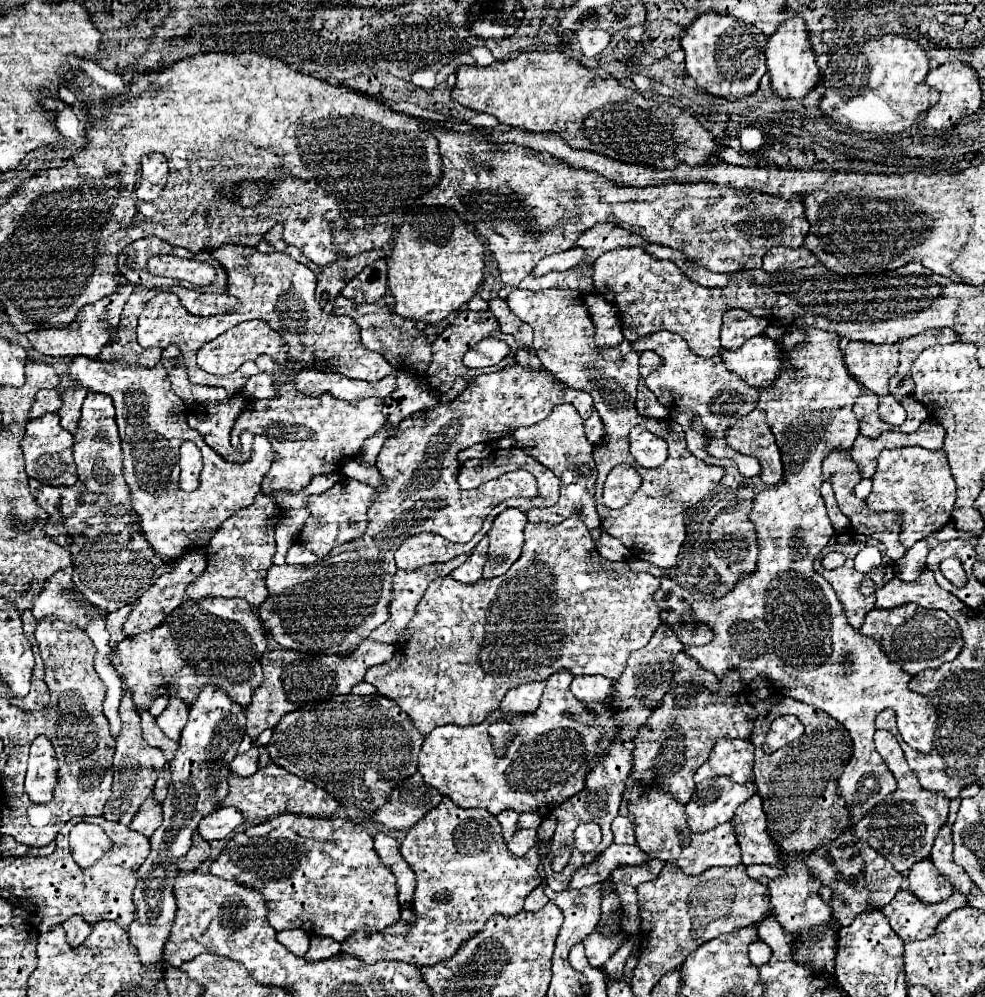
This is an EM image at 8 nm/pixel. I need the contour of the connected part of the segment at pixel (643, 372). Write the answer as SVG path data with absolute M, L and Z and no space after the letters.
M643 351L639 359L640 379L644 380L649 375L649 371L653 371L655 365L659 365L659 363L661 363L661 359L653 351Z

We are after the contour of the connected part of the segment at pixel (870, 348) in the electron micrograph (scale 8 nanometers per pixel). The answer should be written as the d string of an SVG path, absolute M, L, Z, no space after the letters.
M849 341L845 363L861 385L879 395L889 395L889 379L899 367L899 351L895 345Z

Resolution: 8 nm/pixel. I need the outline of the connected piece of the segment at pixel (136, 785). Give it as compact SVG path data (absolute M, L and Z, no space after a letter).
M123 693L121 707L119 707L119 717L121 717L121 733L117 737L117 747L115 747L115 779L113 779L113 795L107 801L103 817L109 821L119 821L123 825L129 825L135 813L139 811L139 805L145 803L153 795L153 787L157 783L157 775L163 771L165 757L159 749L151 747L143 737L141 737L141 727L139 727L139 713L133 705L133 699Z

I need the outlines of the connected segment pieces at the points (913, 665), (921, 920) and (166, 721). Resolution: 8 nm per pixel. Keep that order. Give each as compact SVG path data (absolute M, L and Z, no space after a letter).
M907 603L895 609L873 609L867 613L861 633L879 639L883 653L891 657L897 667L903 667L909 675L917 675L925 669L939 667L953 661L961 651L961 635L955 635L955 625L945 625L945 611L923 609L915 603Z
M901 889L893 897L889 905L885 905L881 911L889 919L893 931L903 939L903 941L915 941L915 939L925 939L931 935L937 927L937 923L949 915L951 911L965 907L967 899L959 893L953 893L947 901L927 905L915 899L909 891Z
M169 699L169 705L157 717L157 725L161 727L161 731L167 733L167 737L177 741L185 727L185 719L187 719L187 705L181 699Z

